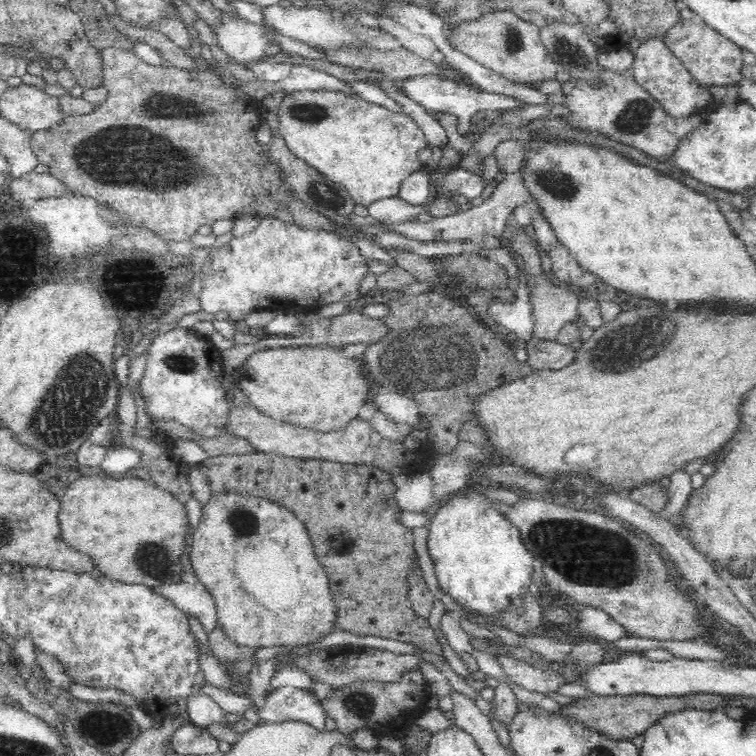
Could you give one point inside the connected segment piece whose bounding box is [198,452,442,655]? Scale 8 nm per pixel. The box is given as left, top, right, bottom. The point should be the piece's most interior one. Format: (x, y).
(348, 510)

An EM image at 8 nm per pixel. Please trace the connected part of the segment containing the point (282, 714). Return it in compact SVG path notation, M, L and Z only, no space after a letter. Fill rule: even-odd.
M282 686L270 690L264 702L256 710L261 722L288 722L295 720L309 724L320 732L325 732L327 714L322 705L318 704L314 694L308 694L298 688Z

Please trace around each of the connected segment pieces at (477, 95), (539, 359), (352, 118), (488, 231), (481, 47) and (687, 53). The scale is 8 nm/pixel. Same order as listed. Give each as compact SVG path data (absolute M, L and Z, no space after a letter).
M418 76L416 78L410 78L404 80L403 88L405 88L405 92L407 92L409 98L418 102L426 108L426 110L434 109L441 113L454 114L460 122L458 125L459 132L464 137L467 136L467 133L464 132L466 132L471 125L472 116L480 112L480 110L498 110L498 108L504 108L504 110L506 110L522 103L512 97L486 93L462 83L454 83L452 80L445 80L442 76L433 76L432 78Z
M532 337L527 343L527 363L534 370L560 370L568 366L575 357L570 345L566 346L556 341L547 341Z
M324 90L288 94L279 106L277 117L279 134L286 147L329 181L344 186L355 204L360 206L368 207L376 200L396 197L402 179L420 170L417 152L429 145L424 133L410 115L392 112L385 106L342 92Z
M517 170L505 174L494 189L492 196L478 207L471 207L467 211L456 212L450 214L450 216L444 216L444 218L434 218L427 223L420 223L413 219L408 220L408 222L400 222L400 224L387 225L394 228L394 232L418 242L456 242L456 240L480 240L484 236L499 237L505 235L505 224L509 216L513 214L513 210L517 206L532 201L534 201L534 195L530 193L530 188L526 186L524 173L522 173L522 170Z
M512 11L493 12L493 14L480 18L477 22L465 23L456 31L449 31L448 36L458 51L474 58L474 60L500 74L503 78L516 83L536 86L544 80L556 79L559 71L558 64L548 55L548 50L542 43L541 30L528 21L522 21Z
M683 20L678 27L671 29L666 36L667 46L700 85L728 87L742 80L742 48L734 42L722 37L711 27L700 28L692 20Z

